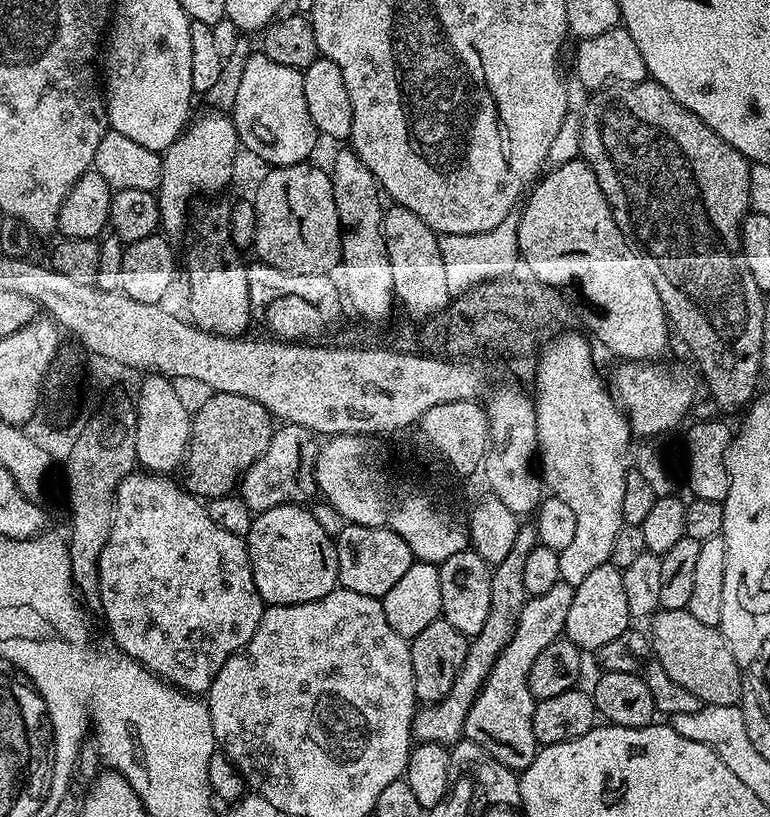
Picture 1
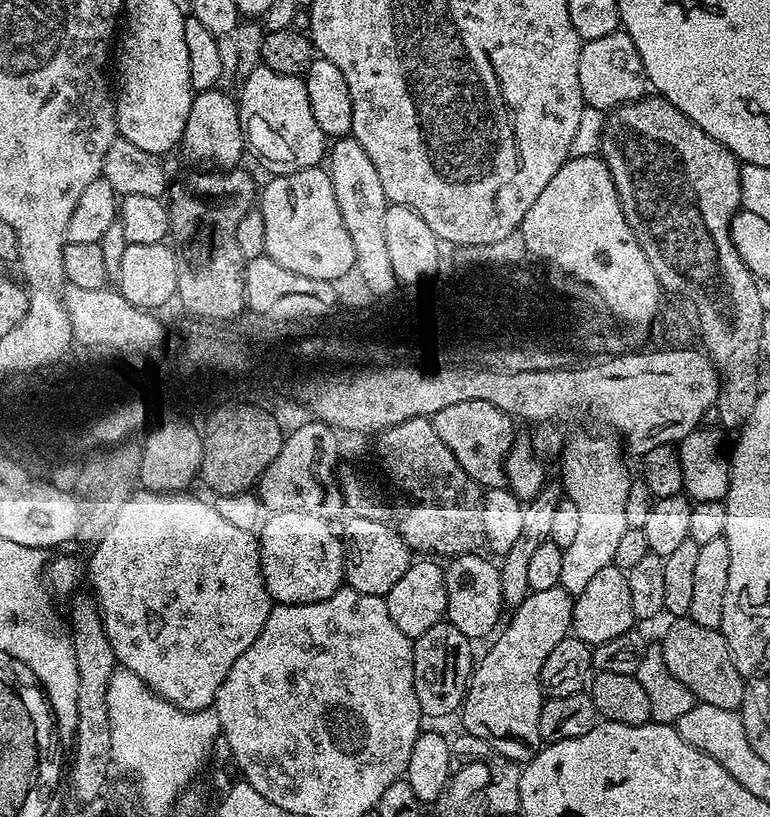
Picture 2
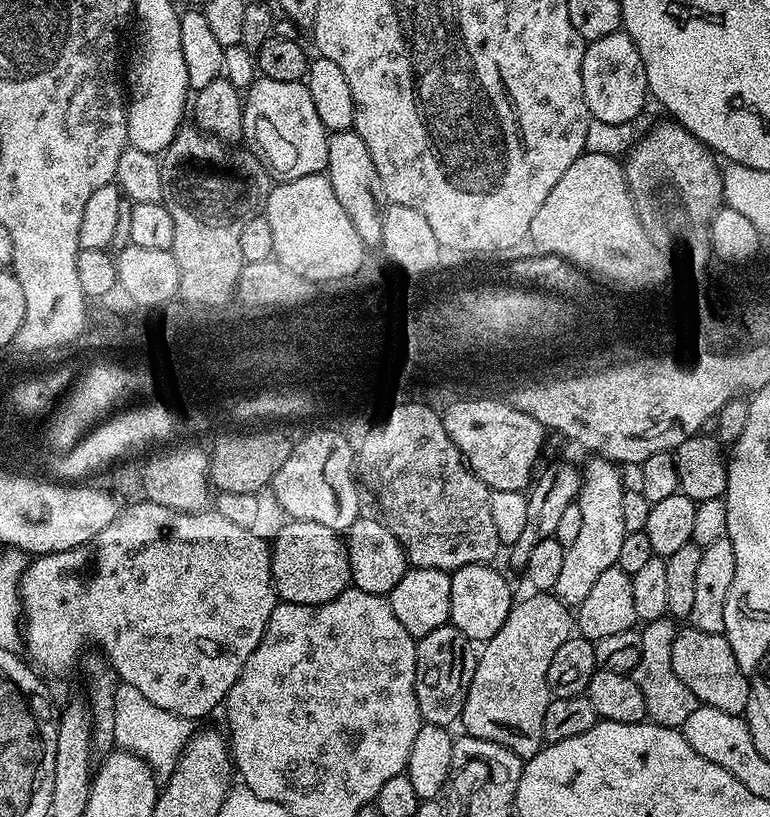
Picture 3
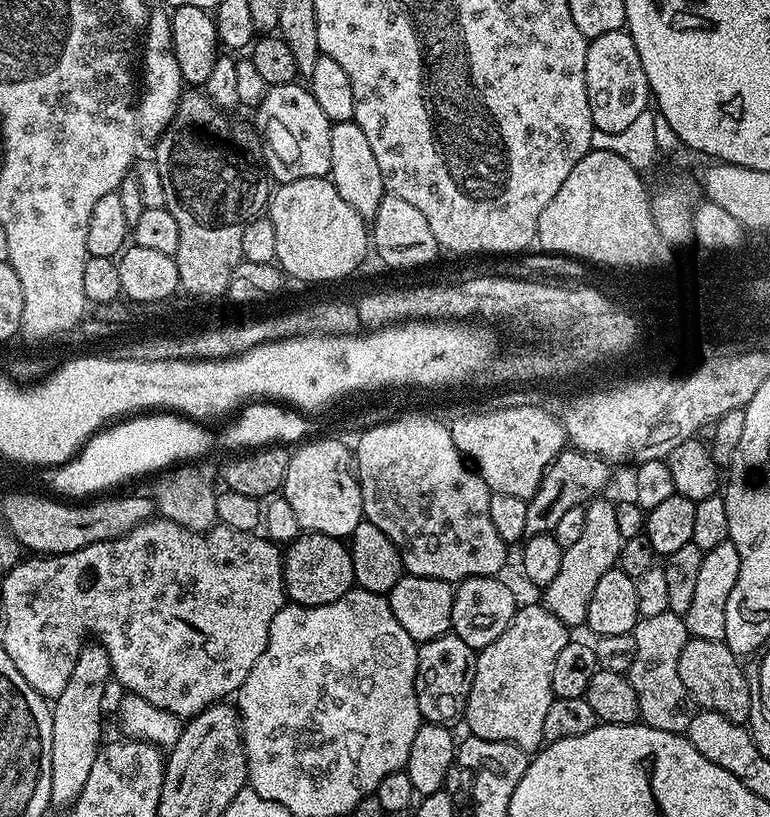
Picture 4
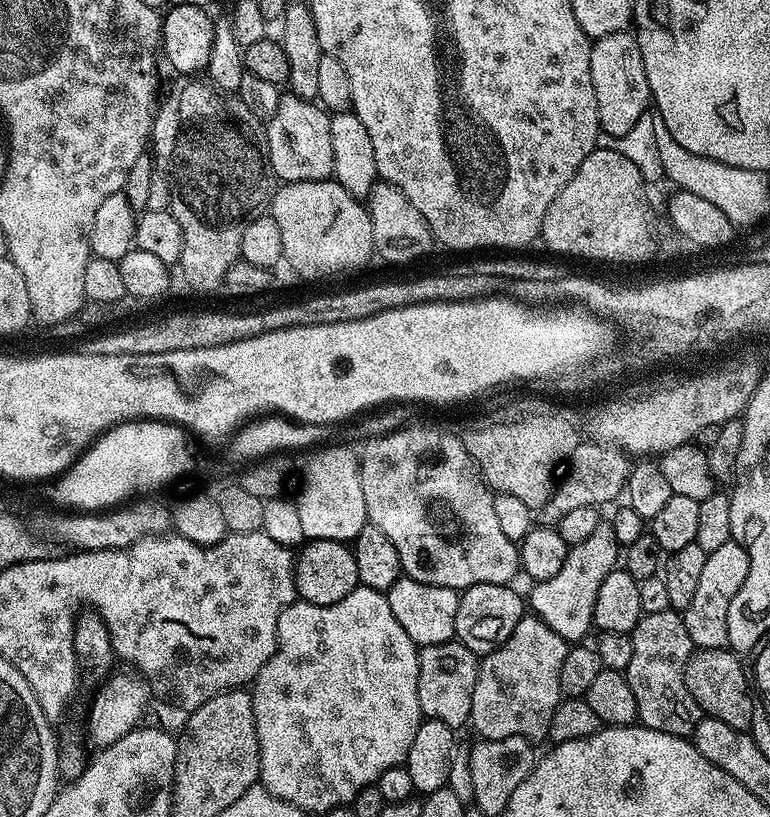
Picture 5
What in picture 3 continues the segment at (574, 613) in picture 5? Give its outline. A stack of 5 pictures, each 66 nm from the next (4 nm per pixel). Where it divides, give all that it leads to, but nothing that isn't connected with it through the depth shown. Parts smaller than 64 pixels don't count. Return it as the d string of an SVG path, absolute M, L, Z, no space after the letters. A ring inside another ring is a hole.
M592 458L588 465L583 465L578 497L582 510L582 530L574 546L565 551L562 571L554 589L555 596L563 604L579 606L586 594L590 594L594 582L598 582L598 577L616 567L618 553L622 550L622 538L626 535L622 522L622 498L626 485L619 470L613 461L603 458Z

